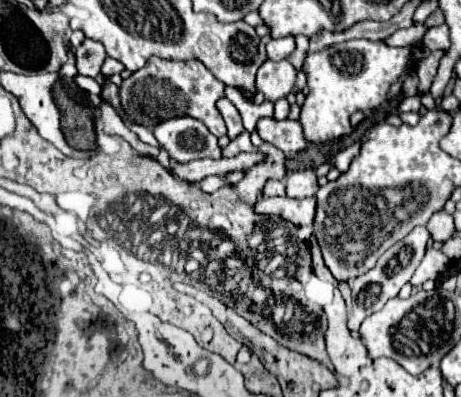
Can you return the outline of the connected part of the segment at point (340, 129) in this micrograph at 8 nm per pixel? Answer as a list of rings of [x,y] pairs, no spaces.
[[[353,39],[325,47],[317,53],[309,53],[301,67],[309,87],[309,95],[301,109],[305,137],[311,143],[327,143],[351,133],[349,117],[357,111],[379,107],[387,99],[389,87],[405,71],[409,57],[409,47],[387,47],[383,41],[369,39]]]

